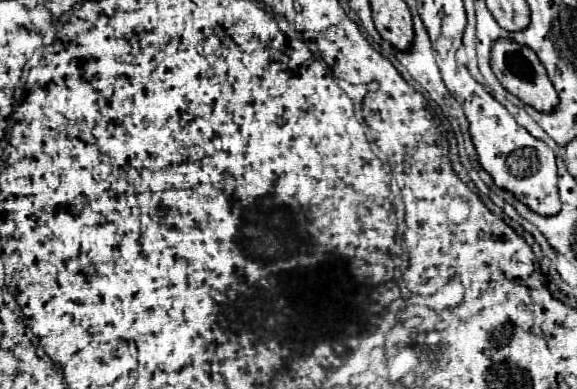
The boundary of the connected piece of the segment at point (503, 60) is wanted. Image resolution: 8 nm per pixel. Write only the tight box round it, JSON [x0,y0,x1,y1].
[490,39,558,111]

